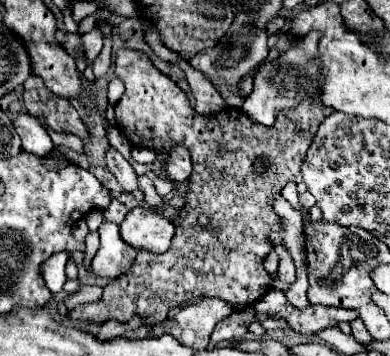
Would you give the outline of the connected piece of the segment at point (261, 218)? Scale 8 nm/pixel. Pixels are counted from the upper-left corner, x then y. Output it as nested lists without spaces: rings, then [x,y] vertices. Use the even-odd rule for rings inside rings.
[[[121,48],[115,56],[115,74],[123,80],[125,92],[121,100],[115,104],[115,116],[117,126],[127,136],[129,142],[135,146],[151,146],[155,150],[171,150],[173,144],[185,144],[191,152],[193,162],[193,174],[187,190],[187,204],[179,210],[179,220],[175,220],[175,236],[171,242],[171,248],[163,254],[153,252],[141,252],[137,254],[133,266],[119,276],[117,280],[111,280],[103,288],[103,298],[91,304],[81,304],[69,312],[71,320],[83,320],[91,324],[103,324],[107,320],[117,320],[127,324],[133,316],[139,316],[143,324],[155,324],[167,318],[169,308],[185,306],[191,302],[191,298],[221,298],[233,306],[233,310],[241,312],[249,304],[257,302],[261,296],[265,296],[273,287],[273,279],[263,266],[267,254],[271,252],[271,240],[267,234],[279,232],[281,222],[279,216],[273,212],[273,200],[275,194],[287,184],[287,182],[301,182],[301,164],[305,158],[305,152],[315,136],[315,130],[303,128],[297,124],[285,124],[285,126],[273,126],[267,128],[263,124],[253,122],[249,116],[243,114],[243,110],[237,108],[223,108],[217,114],[199,116],[191,106],[187,96],[181,92],[181,88],[165,74],[161,74],[147,54]],[[297,128],[303,132],[299,134]],[[257,156],[267,156],[271,164],[267,166],[267,172],[255,172],[253,160]],[[199,214],[207,214],[209,224],[207,228],[201,228],[197,222]]]

